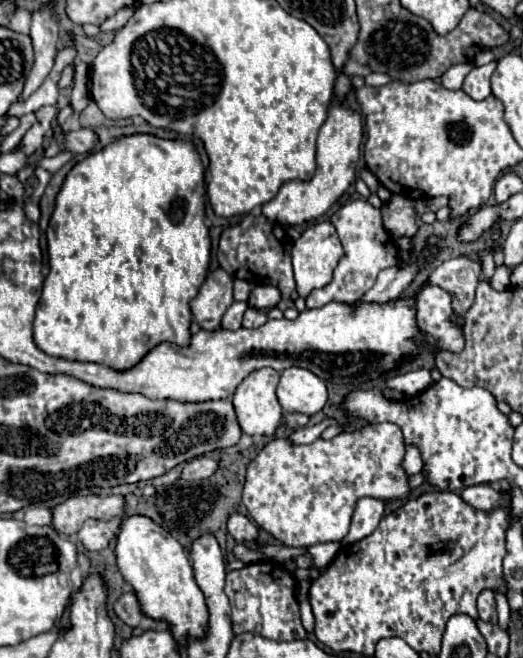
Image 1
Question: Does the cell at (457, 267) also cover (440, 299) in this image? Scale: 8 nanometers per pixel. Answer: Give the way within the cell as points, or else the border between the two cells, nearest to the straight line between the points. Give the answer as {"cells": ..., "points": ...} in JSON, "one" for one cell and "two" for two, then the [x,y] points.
{"cells":"two","points":[[428,281],[436,286],[440,286],[440,288],[443,288],[452,295],[452,306],[457,314],[457,323],[463,327]]}

